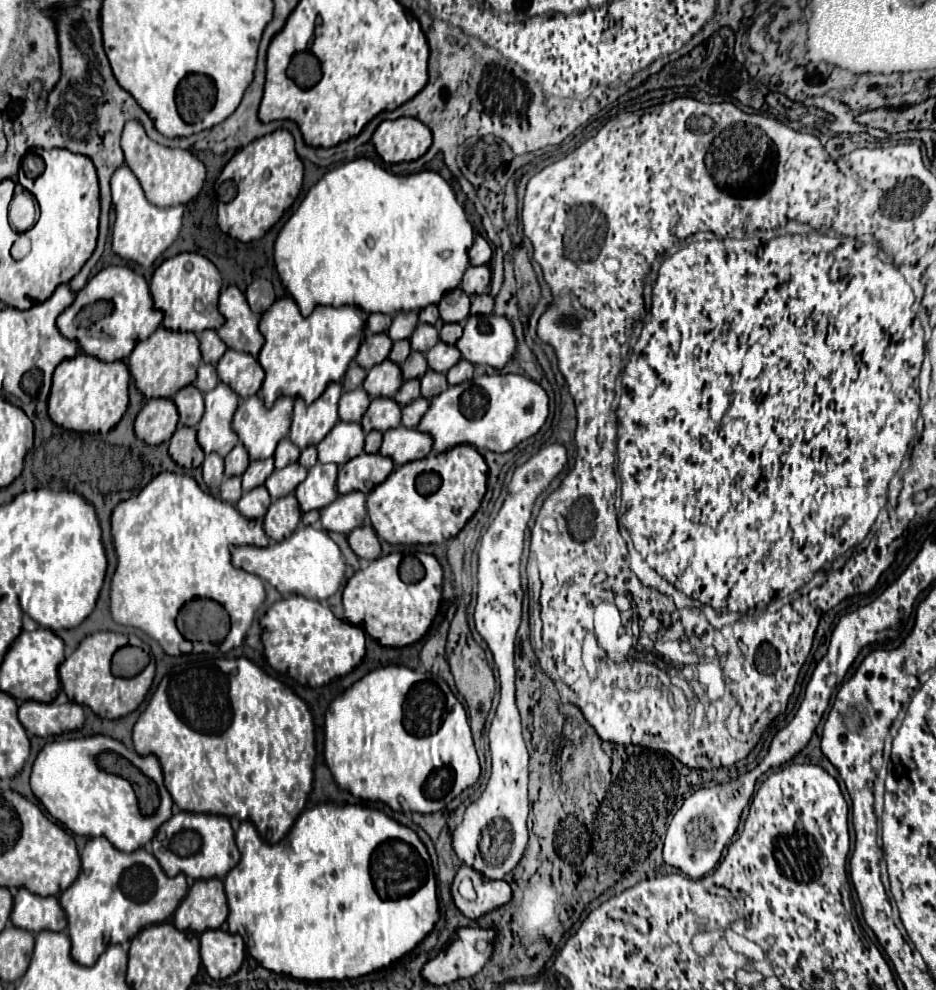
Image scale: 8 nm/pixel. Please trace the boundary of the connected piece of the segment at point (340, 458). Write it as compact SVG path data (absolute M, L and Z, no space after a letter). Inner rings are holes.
M337 422L333 430L317 444L319 462L335 462L343 464L363 452L365 432L359 424Z

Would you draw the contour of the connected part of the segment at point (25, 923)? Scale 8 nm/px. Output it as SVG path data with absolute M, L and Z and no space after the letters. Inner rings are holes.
M19 888L19 892L15 894L11 922L17 928L29 930L33 934L41 930L63 932L67 928L67 918L59 900L55 896L43 898L31 894L27 888Z

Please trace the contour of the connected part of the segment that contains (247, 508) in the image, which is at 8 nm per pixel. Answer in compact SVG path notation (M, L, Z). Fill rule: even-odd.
M257 486L255 490L247 492L241 496L241 500L237 502L237 510L245 516L245 518L263 518L263 514L267 512L267 506L271 504L269 492L265 486Z

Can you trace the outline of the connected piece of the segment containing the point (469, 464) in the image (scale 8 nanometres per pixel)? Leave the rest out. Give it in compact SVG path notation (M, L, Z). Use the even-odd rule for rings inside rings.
M461 444L447 452L429 454L423 460L407 462L395 468L387 476L387 480L375 486L375 490L367 496L367 514L377 536L387 540L389 544L441 544L461 532L467 520L480 507L485 490L487 490L487 464L483 456L473 446ZM431 478L437 478L439 484L429 486Z

